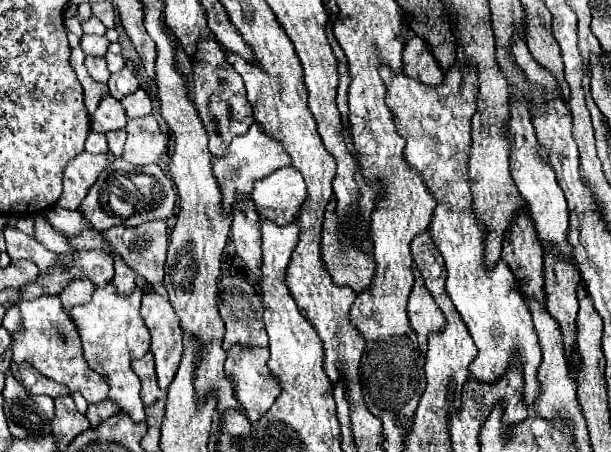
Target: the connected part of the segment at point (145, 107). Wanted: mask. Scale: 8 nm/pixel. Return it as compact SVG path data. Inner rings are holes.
M137 89L135 93L127 95L121 99L121 105L125 107L125 115L129 119L135 119L135 117L145 117L151 113L151 99L149 95L145 93L145 89Z

